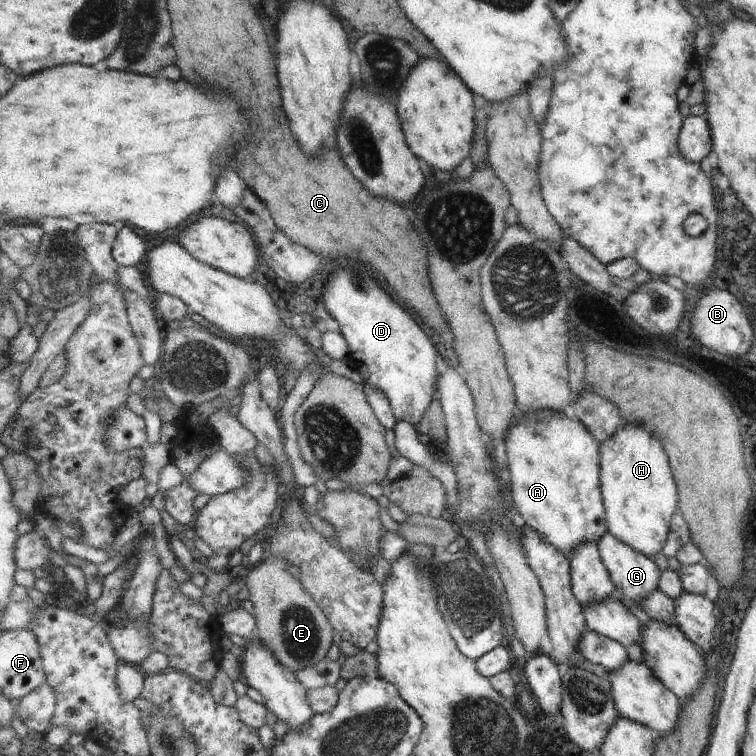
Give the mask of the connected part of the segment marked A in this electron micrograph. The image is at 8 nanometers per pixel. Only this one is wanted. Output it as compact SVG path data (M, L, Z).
M542 411L531 415L517 415L505 442L507 468L511 474L510 488L514 504L527 525L538 536L565 557L571 556L586 543L599 543L608 532L606 506L602 494L602 454L600 444L579 421L567 418L563 413Z

